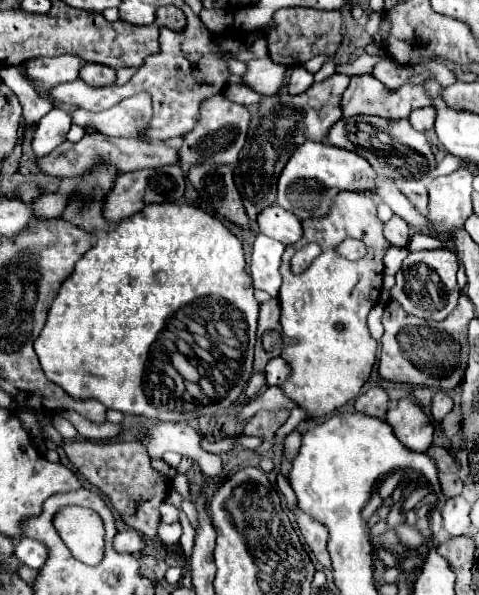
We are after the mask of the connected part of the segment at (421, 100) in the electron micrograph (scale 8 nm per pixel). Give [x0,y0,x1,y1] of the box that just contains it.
[341,75,433,119]

